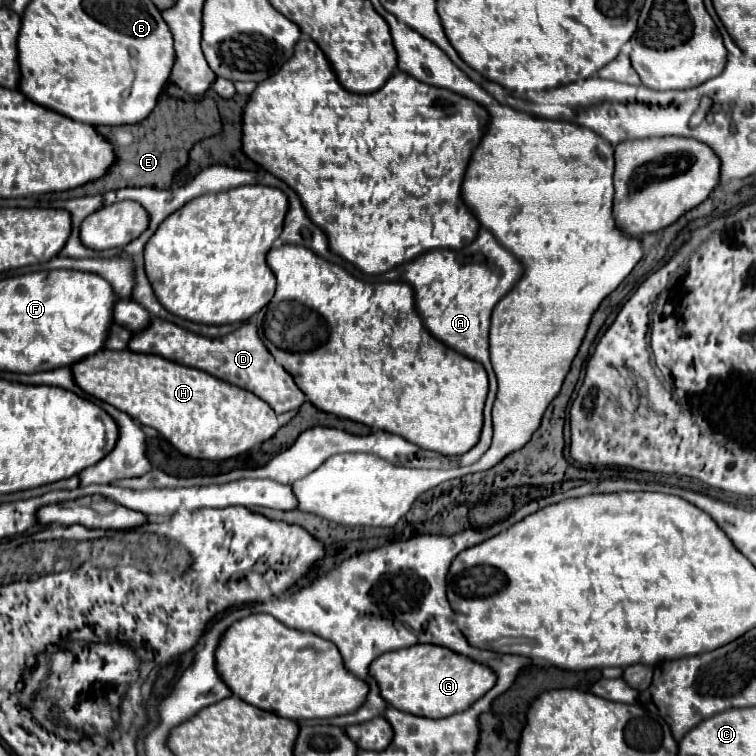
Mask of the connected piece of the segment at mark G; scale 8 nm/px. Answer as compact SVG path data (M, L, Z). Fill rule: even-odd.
M417 644L411 648L387 652L371 662L369 674L377 680L379 694L389 706L425 718L445 718L467 710L473 702L477 702L477 698L491 690L497 680L491 668L487 670L483 664L431 644Z

